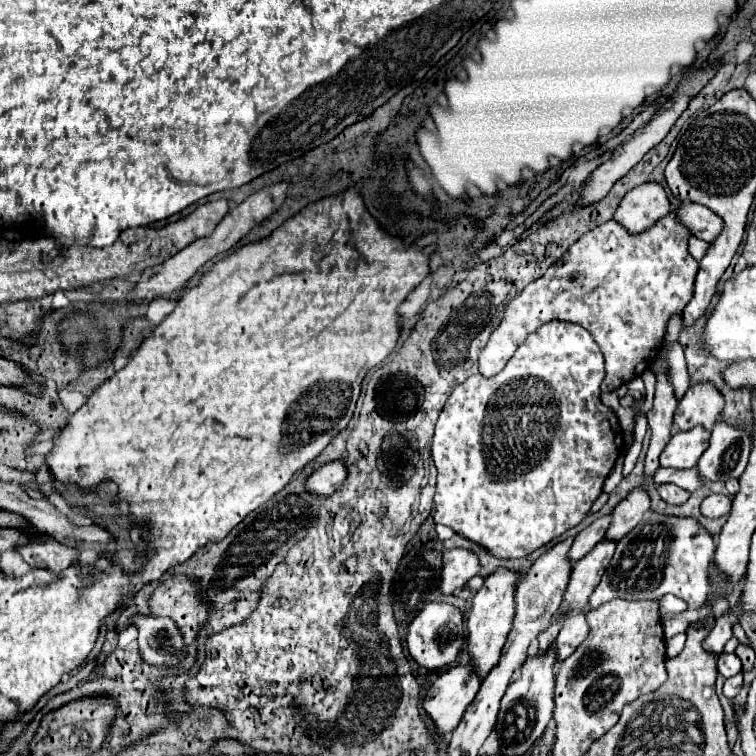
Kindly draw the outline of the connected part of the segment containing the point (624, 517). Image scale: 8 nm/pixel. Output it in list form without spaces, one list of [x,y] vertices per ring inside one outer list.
[[[635,488],[611,516],[611,524],[605,532],[605,540],[619,542],[625,534],[629,534],[649,512],[649,496],[643,488]]]

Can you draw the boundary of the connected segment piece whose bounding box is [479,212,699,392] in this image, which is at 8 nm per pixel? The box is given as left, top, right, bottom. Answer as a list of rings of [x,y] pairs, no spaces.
[[[673,212],[671,216],[661,218],[641,236],[629,236],[629,232],[625,232],[615,220],[589,230],[539,280],[525,286],[523,292],[507,304],[499,326],[493,330],[487,346],[479,354],[479,374],[485,378],[499,374],[531,332],[549,320],[565,320],[581,324],[597,342],[605,358],[605,380],[601,384],[603,392],[613,392],[629,380],[641,376],[651,368],[655,356],[659,354],[665,336],[665,324],[669,316],[673,316],[671,312],[683,312],[691,300],[699,262],[687,252],[689,238],[689,230],[677,222]]]

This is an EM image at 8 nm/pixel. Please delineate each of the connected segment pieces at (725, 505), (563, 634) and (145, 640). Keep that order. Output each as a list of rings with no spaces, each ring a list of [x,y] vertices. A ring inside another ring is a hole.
[[[711,494],[701,502],[701,514],[705,518],[721,518],[731,510],[731,498],[723,494]]]
[[[585,614],[571,616],[569,620],[565,620],[563,622],[563,628],[561,628],[559,636],[557,636],[557,642],[555,642],[557,662],[561,662],[567,656],[571,656],[575,652],[575,648],[581,644],[581,640],[585,640],[585,636],[587,636]]]
[[[135,616],[131,622],[139,628],[139,652],[151,666],[179,666],[185,658],[185,642],[169,618]]]

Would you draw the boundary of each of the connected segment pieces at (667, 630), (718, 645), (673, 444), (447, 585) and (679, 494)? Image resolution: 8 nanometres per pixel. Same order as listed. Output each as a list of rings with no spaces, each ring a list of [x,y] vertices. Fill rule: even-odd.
[[[705,604],[695,610],[685,610],[671,619],[664,619],[662,621],[663,633],[666,640],[672,638],[678,633],[686,631],[686,627],[690,622],[696,622],[707,616],[713,616],[711,608]]]
[[[731,610],[729,616],[721,616],[721,618],[715,618],[715,624],[711,628],[711,632],[707,634],[707,638],[703,640],[703,648],[711,654],[721,654],[727,640],[733,636],[731,632],[731,626],[737,622],[737,614],[735,610]]]
[[[699,426],[689,432],[677,432],[675,436],[671,436],[665,450],[661,452],[661,466],[679,470],[693,468],[701,454],[707,450],[709,436],[711,432]]]
[[[465,548],[443,550],[443,570],[439,590],[443,594],[453,594],[461,590],[477,572],[481,564],[479,558]]]
[[[661,484],[659,490],[659,496],[661,500],[665,500],[667,504],[673,504],[673,506],[679,506],[679,504],[685,504],[689,500],[689,492],[685,492],[683,488],[677,488],[675,484]]]

